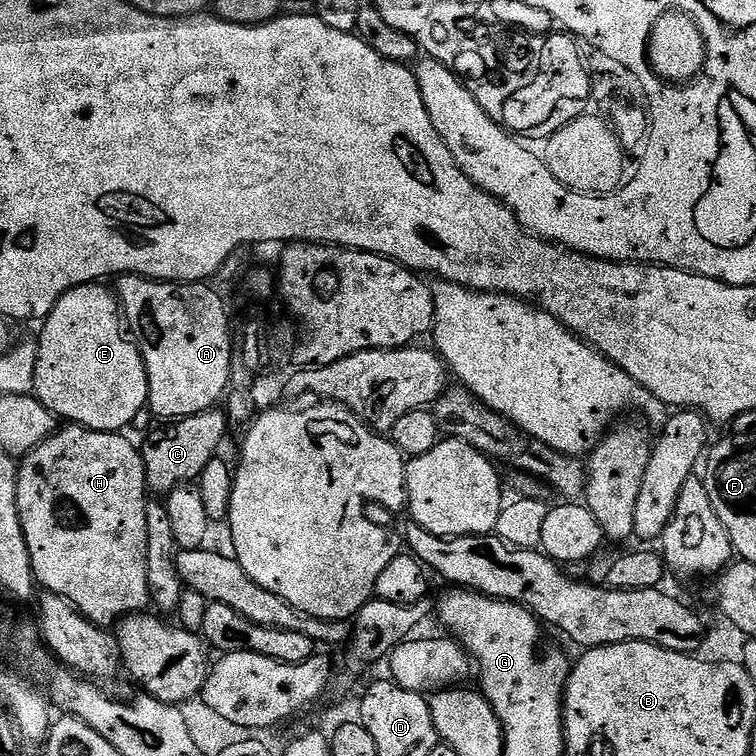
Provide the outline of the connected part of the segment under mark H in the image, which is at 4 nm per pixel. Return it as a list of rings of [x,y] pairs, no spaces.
[[[64,426],[53,432],[50,438],[46,438],[34,451],[19,461],[16,481],[18,482],[16,501],[18,502],[20,525],[24,531],[26,546],[30,554],[32,573],[36,575],[36,583],[43,591],[53,592],[66,598],[91,624],[97,626],[115,625],[124,617],[143,613],[149,607],[150,601],[146,586],[146,554],[147,506],[150,501],[150,489],[144,469],[144,458],[137,445],[135,448],[120,432],[99,432],[79,426]]]

